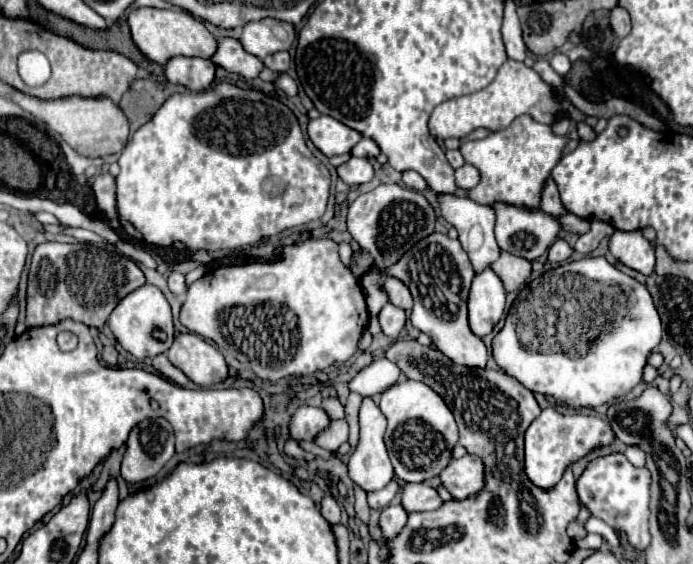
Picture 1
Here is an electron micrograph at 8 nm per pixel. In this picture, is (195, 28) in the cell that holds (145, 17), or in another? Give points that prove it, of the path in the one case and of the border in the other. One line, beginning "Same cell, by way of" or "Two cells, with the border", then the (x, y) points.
Same cell, by way of (170, 26)

